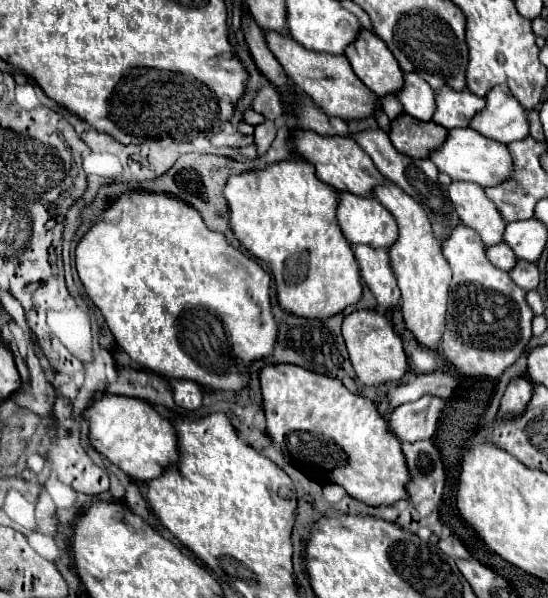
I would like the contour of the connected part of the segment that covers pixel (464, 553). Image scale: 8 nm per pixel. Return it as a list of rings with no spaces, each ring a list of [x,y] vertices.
[[[450,535],[446,539],[440,539],[438,541],[438,547],[452,558],[468,559],[471,557],[471,553],[463,544],[463,542],[455,535]]]

